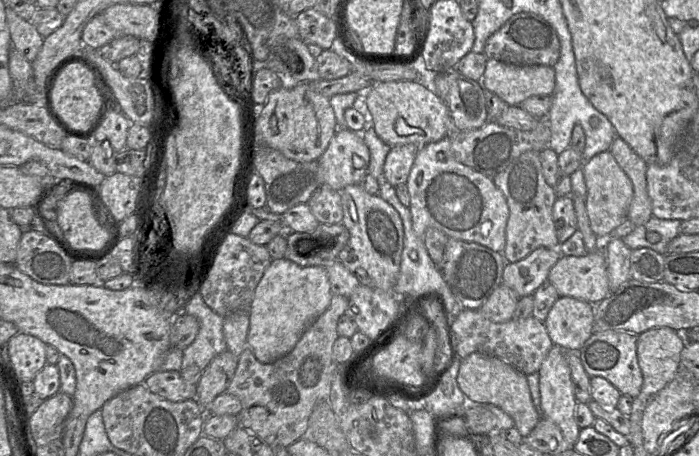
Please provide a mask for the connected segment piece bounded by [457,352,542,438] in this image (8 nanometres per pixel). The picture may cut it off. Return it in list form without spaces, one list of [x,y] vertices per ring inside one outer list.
[[[473,352],[462,359],[457,383],[468,402],[490,403],[506,412],[523,438],[532,432],[542,416],[533,404],[526,375],[496,356]]]

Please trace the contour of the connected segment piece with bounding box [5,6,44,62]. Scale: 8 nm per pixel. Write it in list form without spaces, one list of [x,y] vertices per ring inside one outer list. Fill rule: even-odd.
[[[10,6],[5,7],[5,15],[13,46],[27,61],[32,62],[43,45],[44,37],[29,21],[17,15]]]

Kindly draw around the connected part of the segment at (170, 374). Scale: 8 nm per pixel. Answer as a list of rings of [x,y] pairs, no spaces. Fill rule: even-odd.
[[[156,371],[143,384],[152,393],[171,402],[196,399],[197,386],[184,381],[179,371]]]

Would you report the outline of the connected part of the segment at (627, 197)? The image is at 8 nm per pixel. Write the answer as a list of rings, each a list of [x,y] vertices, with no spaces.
[[[610,151],[596,154],[585,161],[582,170],[587,189],[585,207],[590,227],[601,240],[606,240],[613,230],[627,218],[633,198],[633,184]]]

